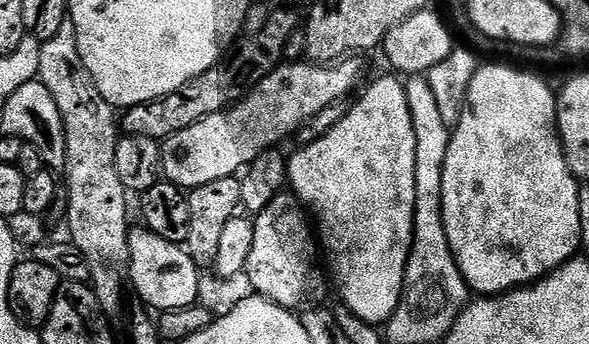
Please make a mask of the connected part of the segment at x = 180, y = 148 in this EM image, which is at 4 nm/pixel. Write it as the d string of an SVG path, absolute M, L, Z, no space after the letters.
M347 57L333 65L319 65L313 61L287 62L279 65L263 83L259 83L246 98L228 107L220 113L212 113L196 125L188 125L188 129L180 129L172 137L162 143L162 175L165 182L174 183L183 189L193 189L200 185L208 185L208 181L220 181L220 177L235 177L245 172L260 153L269 147L281 144L281 139L286 139L297 132L308 117L316 117L320 109L328 109L337 99L345 99L350 90L362 79L362 63L358 57Z

